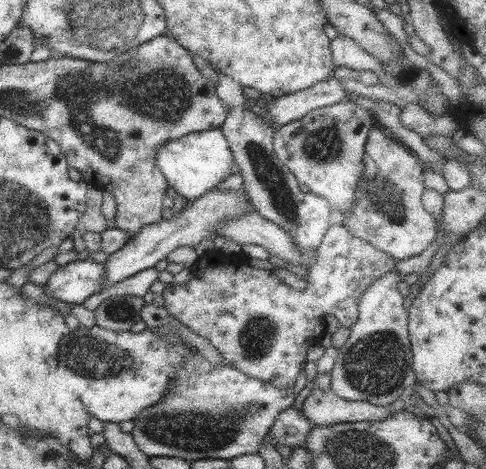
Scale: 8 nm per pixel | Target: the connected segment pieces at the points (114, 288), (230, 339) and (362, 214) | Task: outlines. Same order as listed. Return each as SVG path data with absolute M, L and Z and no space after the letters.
M149 269L138 272L122 282L116 282L112 286L106 286L98 293L94 293L90 298L82 302L82 306L92 310L93 312L102 304L102 301L114 296L135 296L142 298L150 292L152 284L158 280L158 270Z
M200 258L194 265L192 278L186 284L168 284L164 289L163 306L194 333L208 338L210 343L232 366L249 377L269 382L276 388L294 386L300 376L302 364L307 362L306 352L316 344L314 338L326 333L325 317L318 316L318 306L312 298L304 298L304 291L292 289L271 271L251 266L235 266L218 258Z
M373 128L369 133L365 144L364 172L362 178L356 186L356 196L354 196L354 206L343 213L342 225L352 233L352 235L362 239L372 246L376 246L390 254L396 261L407 260L418 257L426 248L433 247L437 240L436 219L424 209L422 205L422 192L424 187L424 169L419 158L402 143L384 134L382 129Z

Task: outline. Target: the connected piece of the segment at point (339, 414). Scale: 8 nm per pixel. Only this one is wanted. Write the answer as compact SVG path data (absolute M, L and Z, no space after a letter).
M334 347L327 348L323 356L316 361L316 377L314 387L311 394L303 403L303 412L306 418L310 420L312 427L314 426L330 426L330 424L353 423L364 421L382 421L396 412L396 409L391 409L391 404L386 406L376 406L369 402L360 402L344 400L338 394L334 394L331 386L332 371L337 357L337 349Z

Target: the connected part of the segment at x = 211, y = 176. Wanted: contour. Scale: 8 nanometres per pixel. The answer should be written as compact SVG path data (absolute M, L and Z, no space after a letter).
M221 128L196 132L178 139L172 139L172 141L166 143L166 145L162 145L162 147L158 149L156 161L158 168L160 168L162 174L166 176L167 184L172 187L177 194L186 197L190 201L200 198L204 196L206 192L210 192L210 190L216 188L217 184L220 184L220 182L232 174L232 166L234 166L234 156L231 152L229 142L226 140L226 137L223 136Z

